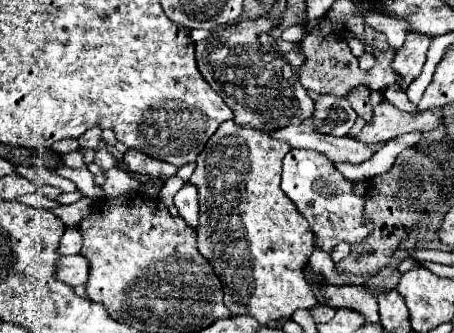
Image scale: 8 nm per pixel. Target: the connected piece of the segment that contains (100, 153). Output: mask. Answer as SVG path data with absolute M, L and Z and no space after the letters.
M103 142L103 148L97 150L97 154L95 154L95 164L101 166L103 170L109 170L109 168L113 168L113 160L115 160L115 158L107 152L107 144Z

